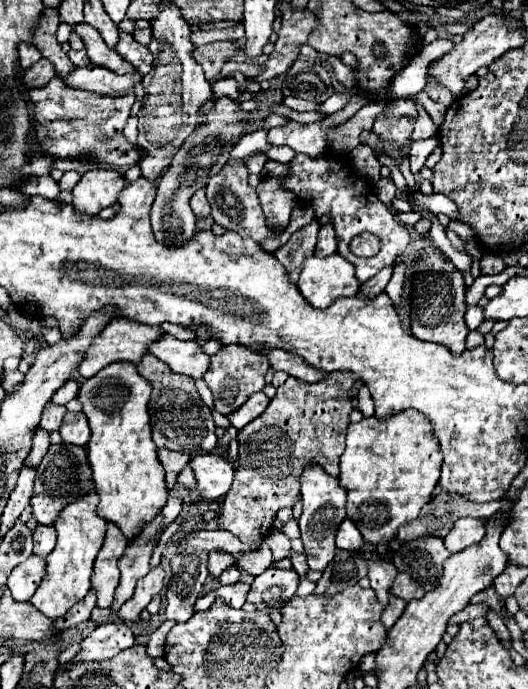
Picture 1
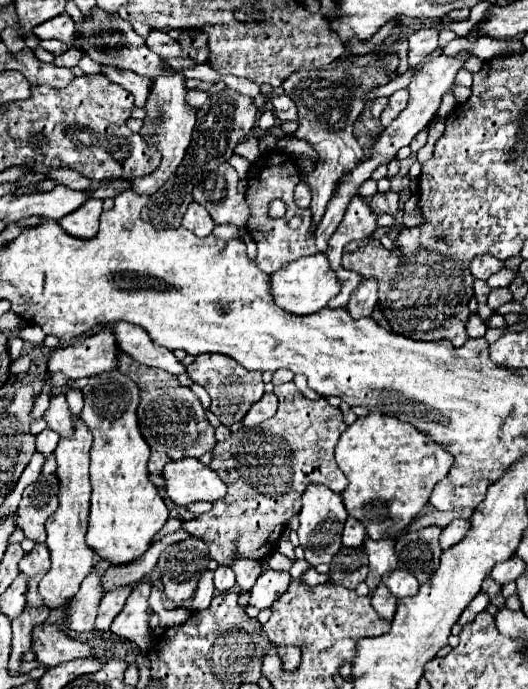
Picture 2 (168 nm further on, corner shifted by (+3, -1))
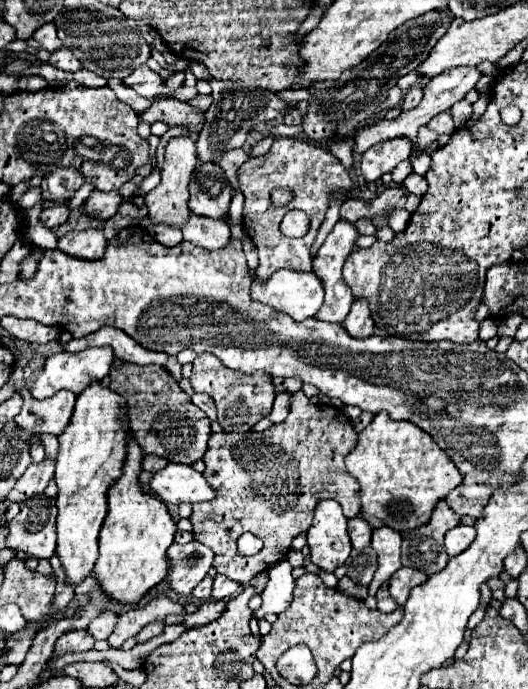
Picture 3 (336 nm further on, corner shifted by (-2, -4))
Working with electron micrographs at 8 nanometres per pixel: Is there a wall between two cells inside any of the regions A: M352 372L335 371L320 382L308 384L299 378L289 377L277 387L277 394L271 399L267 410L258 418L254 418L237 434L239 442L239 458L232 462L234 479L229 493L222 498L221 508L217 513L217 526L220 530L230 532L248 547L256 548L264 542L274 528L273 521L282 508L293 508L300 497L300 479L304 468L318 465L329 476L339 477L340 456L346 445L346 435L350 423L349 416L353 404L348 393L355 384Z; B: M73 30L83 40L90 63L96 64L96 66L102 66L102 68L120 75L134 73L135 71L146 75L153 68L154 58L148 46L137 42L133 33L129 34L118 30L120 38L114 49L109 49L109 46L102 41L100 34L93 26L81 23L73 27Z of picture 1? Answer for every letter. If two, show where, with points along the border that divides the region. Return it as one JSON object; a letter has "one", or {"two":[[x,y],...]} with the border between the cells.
{"A":"one","B":{"two":[[113,49],[125,59],[136,70]]}}

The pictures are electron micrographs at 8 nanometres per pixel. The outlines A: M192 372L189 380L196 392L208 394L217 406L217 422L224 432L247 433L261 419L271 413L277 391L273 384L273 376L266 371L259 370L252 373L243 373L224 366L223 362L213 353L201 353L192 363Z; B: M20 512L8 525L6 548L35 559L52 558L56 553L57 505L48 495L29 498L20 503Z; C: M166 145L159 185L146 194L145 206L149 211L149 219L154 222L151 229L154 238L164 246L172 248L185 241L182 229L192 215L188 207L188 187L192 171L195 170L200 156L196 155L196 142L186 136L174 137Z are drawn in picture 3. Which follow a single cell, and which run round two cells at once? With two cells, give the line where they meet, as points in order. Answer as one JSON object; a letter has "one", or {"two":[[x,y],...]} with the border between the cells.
{"A":"one","B":"one","C":{"two":[[154,224],[162,223],[181,230]]}}

